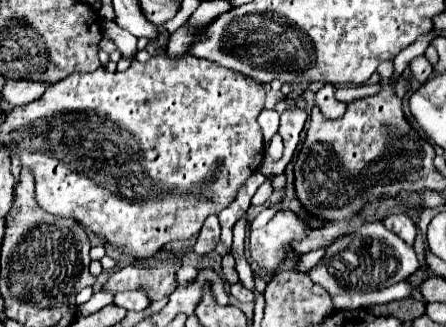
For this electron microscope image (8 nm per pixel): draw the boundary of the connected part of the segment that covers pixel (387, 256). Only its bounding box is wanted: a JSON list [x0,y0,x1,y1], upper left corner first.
[310,223,420,297]

